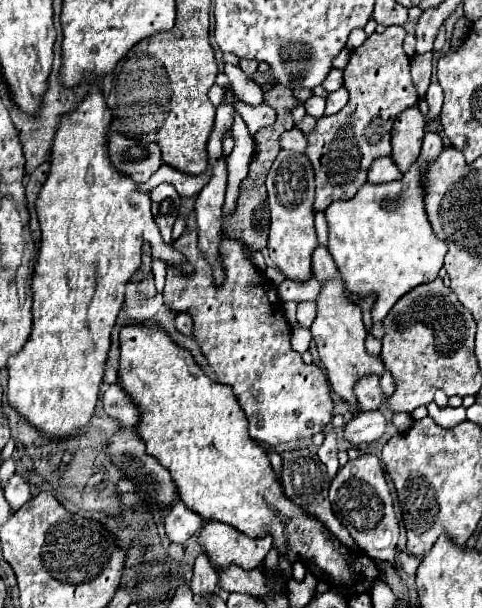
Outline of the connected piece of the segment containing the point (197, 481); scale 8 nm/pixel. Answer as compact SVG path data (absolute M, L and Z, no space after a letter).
M155 323L123 325L119 331L119 351L119 385L125 395L135 401L141 413L135 431L141 435L141 441L147 447L147 455L153 455L171 473L171 479L177 483L177 493L189 509L207 521L215 519L229 523L249 537L263 537L269 533L273 535L273 547L277 547L281 555L287 555L291 563L295 561L295 555L299 555L305 565L311 563L311 569L317 575L327 573L335 583L343 583L347 587L355 587L357 583L357 591L361 583L365 591L371 589L373 581L379 579L373 559L359 551L353 557L353 553L349 553L327 527L305 515L285 497L265 449L247 433L247 419L233 391L207 377L205 371L195 363L191 351L179 347L171 335Z

